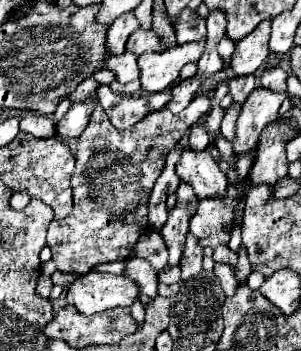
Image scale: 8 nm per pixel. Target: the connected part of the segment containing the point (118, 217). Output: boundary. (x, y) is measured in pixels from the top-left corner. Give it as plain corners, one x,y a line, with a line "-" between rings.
200,94
178,116
172,114
170,110
158,110
158,112
148,114
144,120
140,120
132,128
118,130
110,124
104,108
100,104
96,104
96,110
90,118
88,128
78,138
76,168
72,174
74,210
62,220
52,220
48,226
48,246
52,250
52,262
56,264
56,270
86,274
96,264
124,262
134,256
136,242
148,228
148,196
152,192
156,178
160,176
160,172
164,168
162,156
168,154
176,146
176,142
186,134
186,128
198,124
200,118
208,112
210,112
210,100
208,100
208,96

